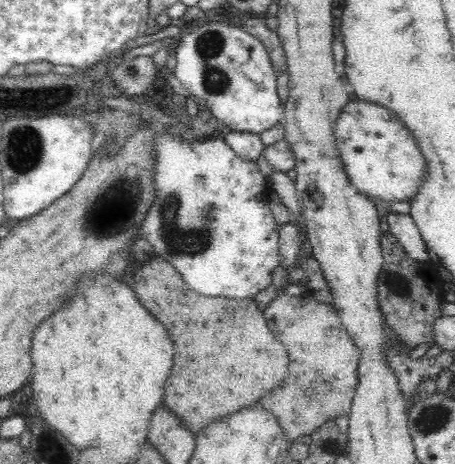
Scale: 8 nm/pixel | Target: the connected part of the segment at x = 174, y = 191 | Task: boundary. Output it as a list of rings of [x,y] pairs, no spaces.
[[[161,130],[155,146],[156,202],[142,224],[140,237],[151,244],[154,252],[165,259],[198,294],[252,298],[273,284],[274,270],[279,266],[279,232],[267,194],[271,190],[255,162],[246,161],[222,139],[205,136],[187,142]]]

